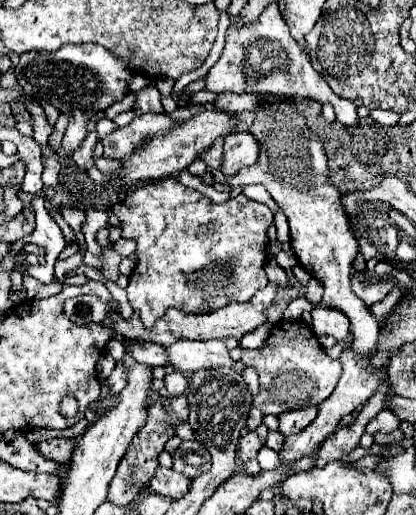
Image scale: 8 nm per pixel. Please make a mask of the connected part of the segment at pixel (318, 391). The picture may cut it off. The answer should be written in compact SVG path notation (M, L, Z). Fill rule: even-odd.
M300 320L278 322L262 348L244 350L242 362L246 366L254 366L260 376L260 392L254 396L252 404L264 414L274 416L308 404L320 404L334 392L342 374L340 362L324 354L316 334Z

